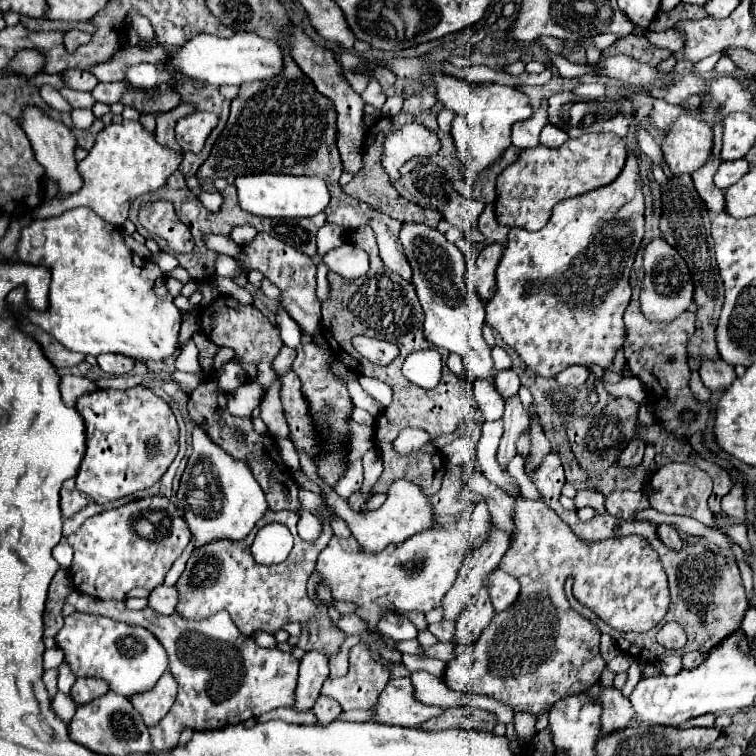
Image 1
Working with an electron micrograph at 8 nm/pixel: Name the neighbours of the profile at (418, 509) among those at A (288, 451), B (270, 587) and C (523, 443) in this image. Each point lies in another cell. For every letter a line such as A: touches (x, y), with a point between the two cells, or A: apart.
A: touches (299, 459)
B: touches (329, 502)
C: apart

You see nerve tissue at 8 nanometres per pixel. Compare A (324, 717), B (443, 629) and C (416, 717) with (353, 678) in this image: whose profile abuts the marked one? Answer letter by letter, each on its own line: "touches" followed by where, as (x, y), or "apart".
A: touches (333, 699)
B: apart
C: touches (380, 693)

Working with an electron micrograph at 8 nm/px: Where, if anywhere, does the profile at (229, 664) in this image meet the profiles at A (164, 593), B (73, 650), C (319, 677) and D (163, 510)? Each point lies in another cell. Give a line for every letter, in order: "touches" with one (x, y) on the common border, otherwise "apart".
A: touches (160, 613)
B: touches (133, 626)
C: touches (296, 684)
D: touches (99, 597)

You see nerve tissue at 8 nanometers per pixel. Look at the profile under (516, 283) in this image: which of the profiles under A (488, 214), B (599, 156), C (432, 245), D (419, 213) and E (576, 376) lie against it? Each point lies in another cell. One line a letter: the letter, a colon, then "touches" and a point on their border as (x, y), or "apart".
A: touches (507, 235)
B: touches (571, 197)
C: touches (485, 314)
D: apart
E: touches (573, 365)

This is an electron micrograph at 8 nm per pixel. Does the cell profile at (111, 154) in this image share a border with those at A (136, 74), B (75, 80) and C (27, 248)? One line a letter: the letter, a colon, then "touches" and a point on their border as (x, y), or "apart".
A: apart
B: apart
C: touches (79, 207)

